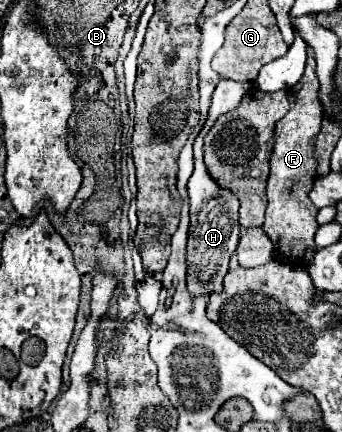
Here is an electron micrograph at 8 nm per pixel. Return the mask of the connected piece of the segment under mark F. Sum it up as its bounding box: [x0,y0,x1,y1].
[264,47,324,265]

